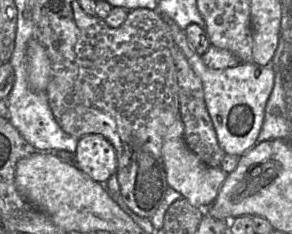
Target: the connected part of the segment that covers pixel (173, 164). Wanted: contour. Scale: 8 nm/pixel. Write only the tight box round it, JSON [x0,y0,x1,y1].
[162,117,229,210]

